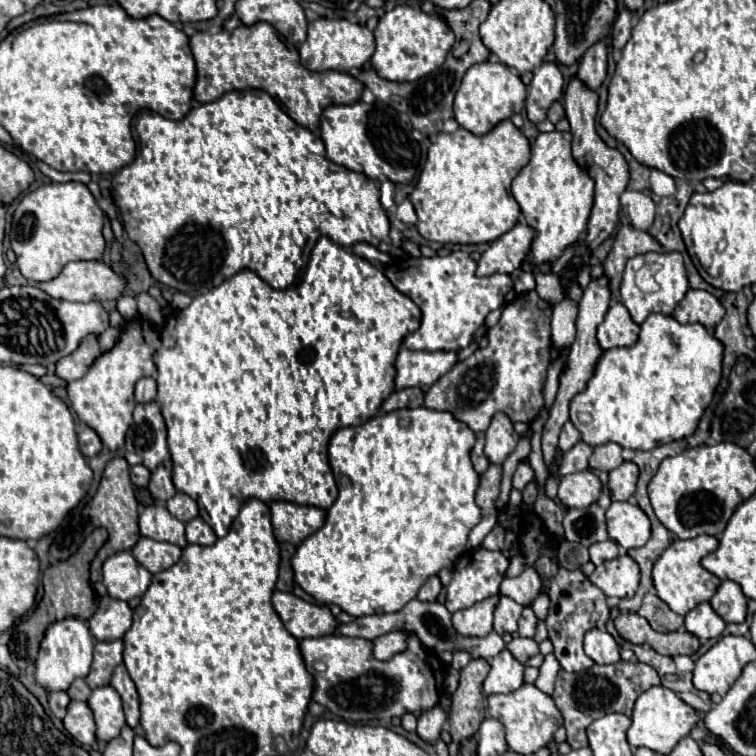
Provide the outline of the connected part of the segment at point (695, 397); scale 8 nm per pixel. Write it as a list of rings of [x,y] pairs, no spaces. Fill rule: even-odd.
[[[650,313],[648,319],[640,325],[640,337],[634,347],[608,349],[598,359],[598,367],[586,389],[580,391],[570,401],[570,421],[580,431],[582,441],[590,447],[614,441],[626,449],[650,451],[660,443],[678,441],[690,437],[696,431],[696,425],[714,397],[714,389],[722,373],[722,343],[714,339],[700,323],[682,325],[672,315]]]

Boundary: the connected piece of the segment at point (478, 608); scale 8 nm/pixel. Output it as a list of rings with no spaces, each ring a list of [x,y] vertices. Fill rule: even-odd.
[[[490,597],[486,601],[480,601],[478,605],[472,605],[470,609],[462,609],[452,615],[452,625],[456,633],[462,633],[464,637],[486,637],[486,633],[492,631],[492,613],[498,599]]]

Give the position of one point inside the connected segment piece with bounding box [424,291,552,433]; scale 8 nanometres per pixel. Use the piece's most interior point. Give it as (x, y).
(508, 376)

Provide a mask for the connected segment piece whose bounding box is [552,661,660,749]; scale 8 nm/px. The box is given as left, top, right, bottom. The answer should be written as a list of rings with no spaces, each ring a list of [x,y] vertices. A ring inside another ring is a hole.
[[[618,661],[612,665],[592,665],[586,673],[566,673],[564,669],[558,671],[556,677],[556,689],[552,693],[554,703],[558,705],[562,717],[564,717],[564,727],[568,731],[568,743],[572,749],[588,747],[586,739],[586,727],[606,715],[606,703],[608,703],[608,713],[624,713],[632,715],[634,701],[648,691],[652,685],[660,685],[658,673],[640,663],[640,661]]]

